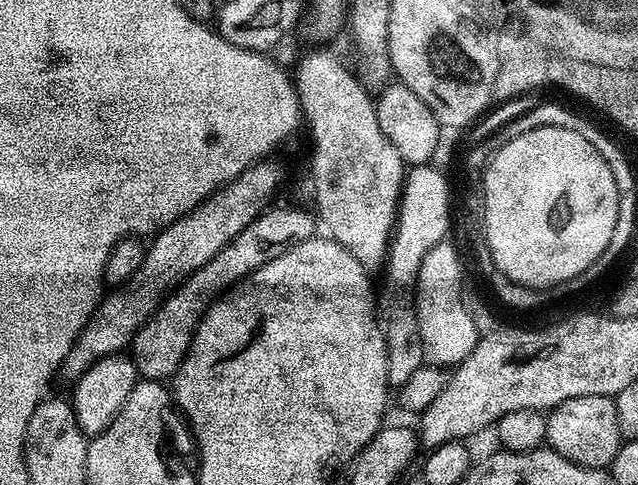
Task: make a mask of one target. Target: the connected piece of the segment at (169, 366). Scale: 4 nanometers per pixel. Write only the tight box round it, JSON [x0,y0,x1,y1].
[132,230,262,384]

